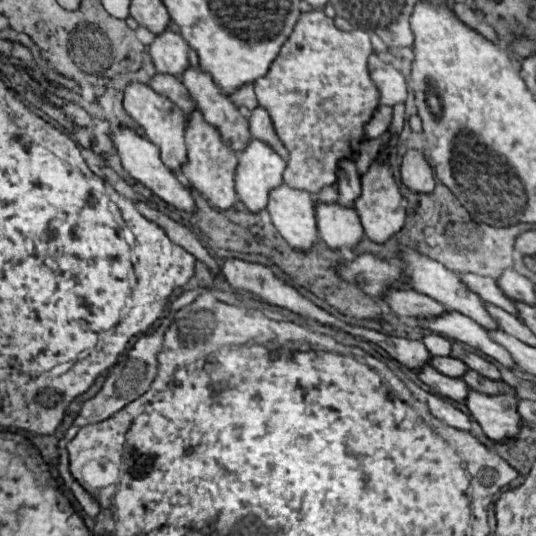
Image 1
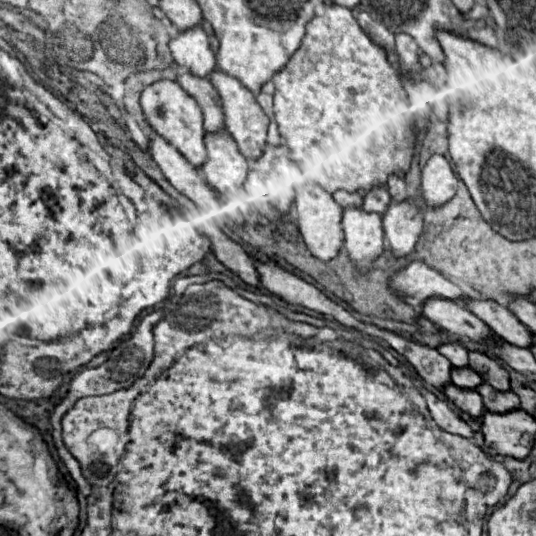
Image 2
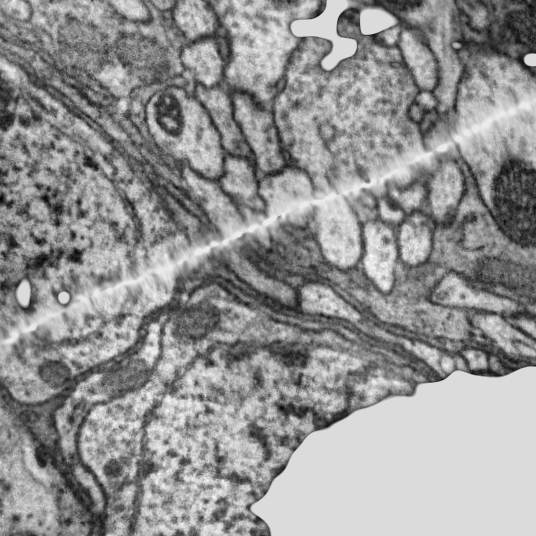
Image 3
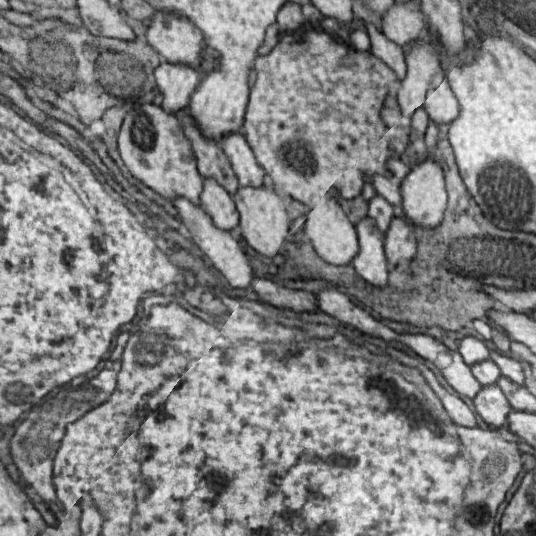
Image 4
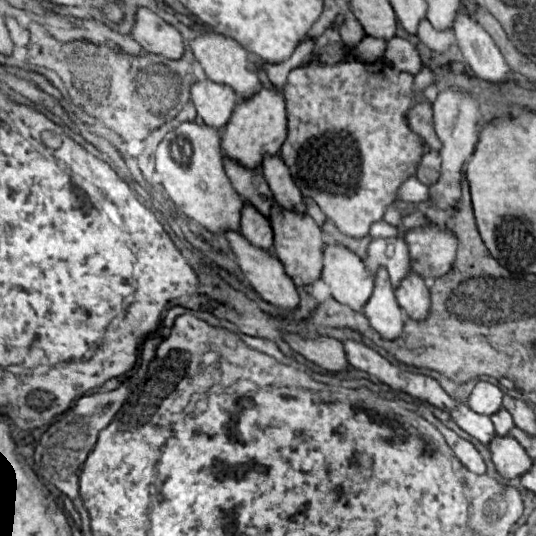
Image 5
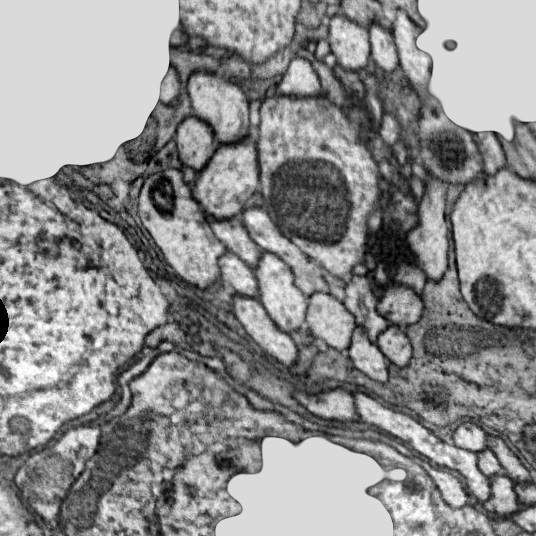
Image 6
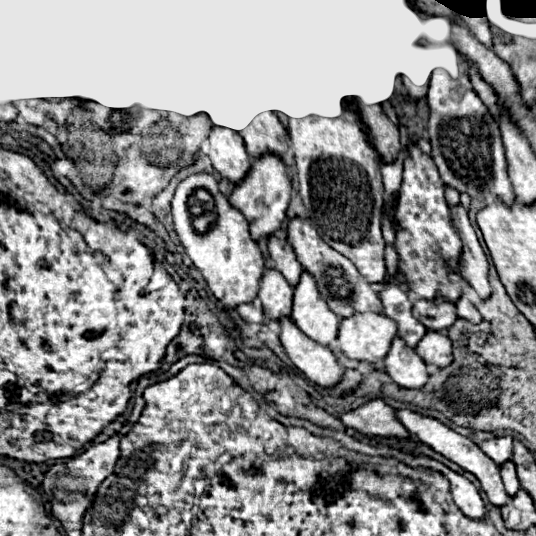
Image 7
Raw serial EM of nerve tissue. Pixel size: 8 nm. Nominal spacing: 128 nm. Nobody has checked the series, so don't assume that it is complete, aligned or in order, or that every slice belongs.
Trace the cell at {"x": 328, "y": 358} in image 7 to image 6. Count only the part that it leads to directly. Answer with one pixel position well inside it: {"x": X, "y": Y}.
{"x": 250, "y": 312}

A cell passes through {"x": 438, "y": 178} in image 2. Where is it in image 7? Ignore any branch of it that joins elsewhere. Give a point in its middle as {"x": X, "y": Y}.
{"x": 439, "y": 317}

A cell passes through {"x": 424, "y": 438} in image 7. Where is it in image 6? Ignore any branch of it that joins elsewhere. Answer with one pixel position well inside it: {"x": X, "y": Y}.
{"x": 400, "y": 426}

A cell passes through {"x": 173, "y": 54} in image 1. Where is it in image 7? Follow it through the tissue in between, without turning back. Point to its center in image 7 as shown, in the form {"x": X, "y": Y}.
{"x": 228, "y": 155}

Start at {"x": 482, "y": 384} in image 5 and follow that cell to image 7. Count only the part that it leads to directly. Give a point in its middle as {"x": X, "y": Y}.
{"x": 500, "y": 450}

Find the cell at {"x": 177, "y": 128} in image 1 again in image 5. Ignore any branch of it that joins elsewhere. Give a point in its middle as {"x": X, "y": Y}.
{"x": 200, "y": 188}

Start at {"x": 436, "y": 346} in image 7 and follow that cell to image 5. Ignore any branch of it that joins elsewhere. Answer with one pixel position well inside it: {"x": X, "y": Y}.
{"x": 413, "y": 296}

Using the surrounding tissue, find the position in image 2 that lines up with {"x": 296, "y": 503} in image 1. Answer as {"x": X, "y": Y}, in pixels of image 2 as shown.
{"x": 295, "y": 486}

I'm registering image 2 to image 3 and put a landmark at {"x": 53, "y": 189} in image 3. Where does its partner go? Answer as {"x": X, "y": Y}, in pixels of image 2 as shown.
{"x": 42, "y": 190}

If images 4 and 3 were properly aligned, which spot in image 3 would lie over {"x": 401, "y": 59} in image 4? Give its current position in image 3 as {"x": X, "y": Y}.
{"x": 432, "y": 64}

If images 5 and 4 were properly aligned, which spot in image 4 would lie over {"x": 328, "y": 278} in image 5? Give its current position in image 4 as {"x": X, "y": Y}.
{"x": 317, "y": 249}

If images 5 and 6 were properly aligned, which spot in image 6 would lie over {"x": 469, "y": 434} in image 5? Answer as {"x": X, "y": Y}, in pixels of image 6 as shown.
{"x": 452, "y": 458}

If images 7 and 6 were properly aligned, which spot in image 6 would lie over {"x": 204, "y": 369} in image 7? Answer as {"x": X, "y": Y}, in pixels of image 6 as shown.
{"x": 179, "y": 374}

